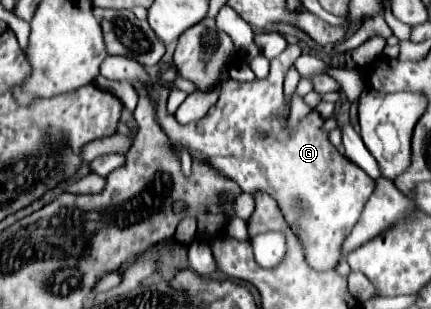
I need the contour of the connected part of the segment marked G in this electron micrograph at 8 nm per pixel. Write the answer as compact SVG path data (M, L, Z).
M288 44L282 54L271 60L270 76L254 82L222 82L216 106L212 106L198 124L186 126L178 124L164 108L170 90L156 84L156 80L138 62L132 62L132 58L106 56L100 74L108 80L132 80L134 84L142 82L154 86L154 98L158 102L156 120L176 150L186 144L192 158L210 162L220 174L232 178L242 192L268 192L280 206L280 212L298 242L304 246L306 262L314 270L324 272L334 270L342 260L342 242L358 222L376 182L332 146L328 132L322 130L324 118L316 110L306 114L296 128L288 126L286 110L290 110L290 102L284 96L283 83L300 54L302 48L298 44Z

